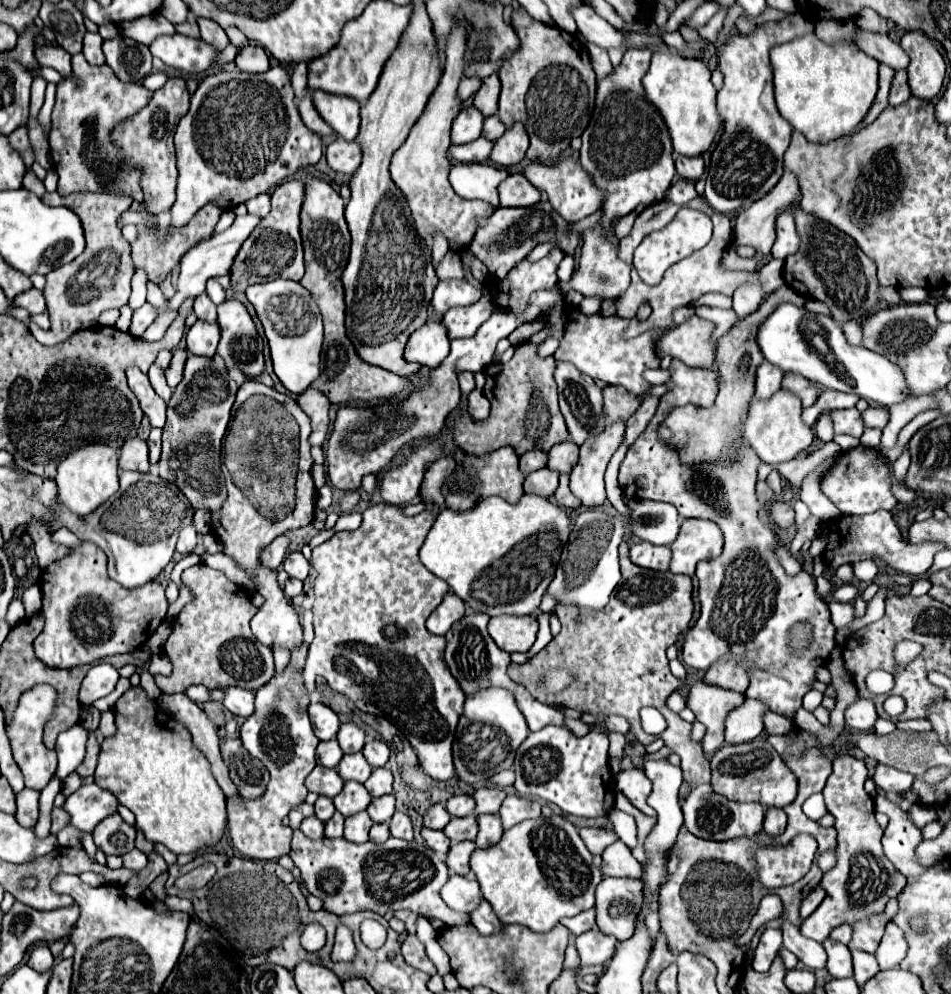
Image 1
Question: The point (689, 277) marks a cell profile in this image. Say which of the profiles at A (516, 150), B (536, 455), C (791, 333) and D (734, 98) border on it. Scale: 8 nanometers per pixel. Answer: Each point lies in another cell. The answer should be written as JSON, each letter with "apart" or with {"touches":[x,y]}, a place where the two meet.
{"A":"apart","B":"apart","C":"apart","D":{"touches":[714,208]}}

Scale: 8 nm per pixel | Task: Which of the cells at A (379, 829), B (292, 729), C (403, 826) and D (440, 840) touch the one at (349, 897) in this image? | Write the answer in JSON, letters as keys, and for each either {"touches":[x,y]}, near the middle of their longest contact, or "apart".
{"A":{"touches":[379,843]},"B":{"touches":[290,841]},"C":{"touches":[401,838]},"D":{"touches":[432,849]}}

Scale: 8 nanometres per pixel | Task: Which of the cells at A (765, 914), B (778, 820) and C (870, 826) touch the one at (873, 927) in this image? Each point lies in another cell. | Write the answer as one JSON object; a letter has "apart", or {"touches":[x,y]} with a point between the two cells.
{"A":"apart","B":"apart","C":{"touches":[866,917]}}

